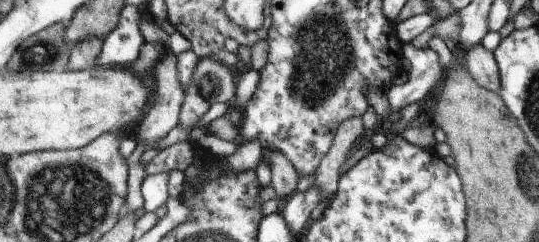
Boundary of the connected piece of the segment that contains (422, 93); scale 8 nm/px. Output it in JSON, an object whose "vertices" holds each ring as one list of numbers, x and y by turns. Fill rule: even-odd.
{"vertices":[[404,43,404,56,412,66,406,83,393,86,387,92,392,110,399,114,404,106,420,102,442,78,445,68,440,66,440,58,430,48,418,49,410,43]]}

